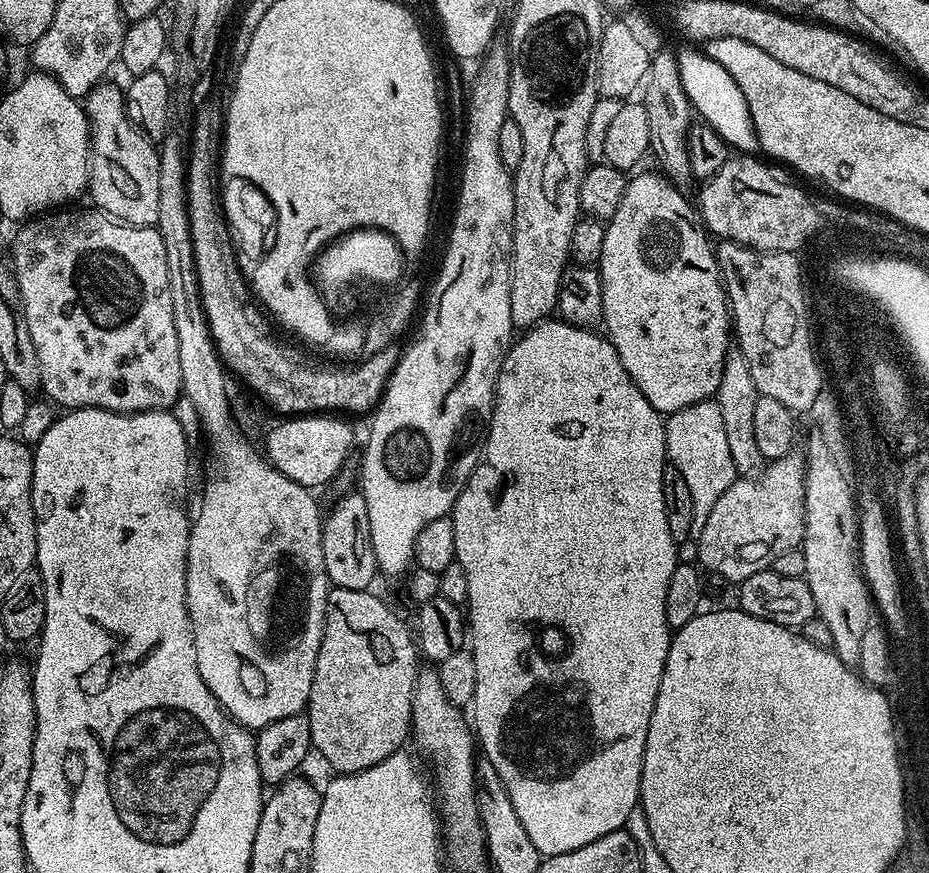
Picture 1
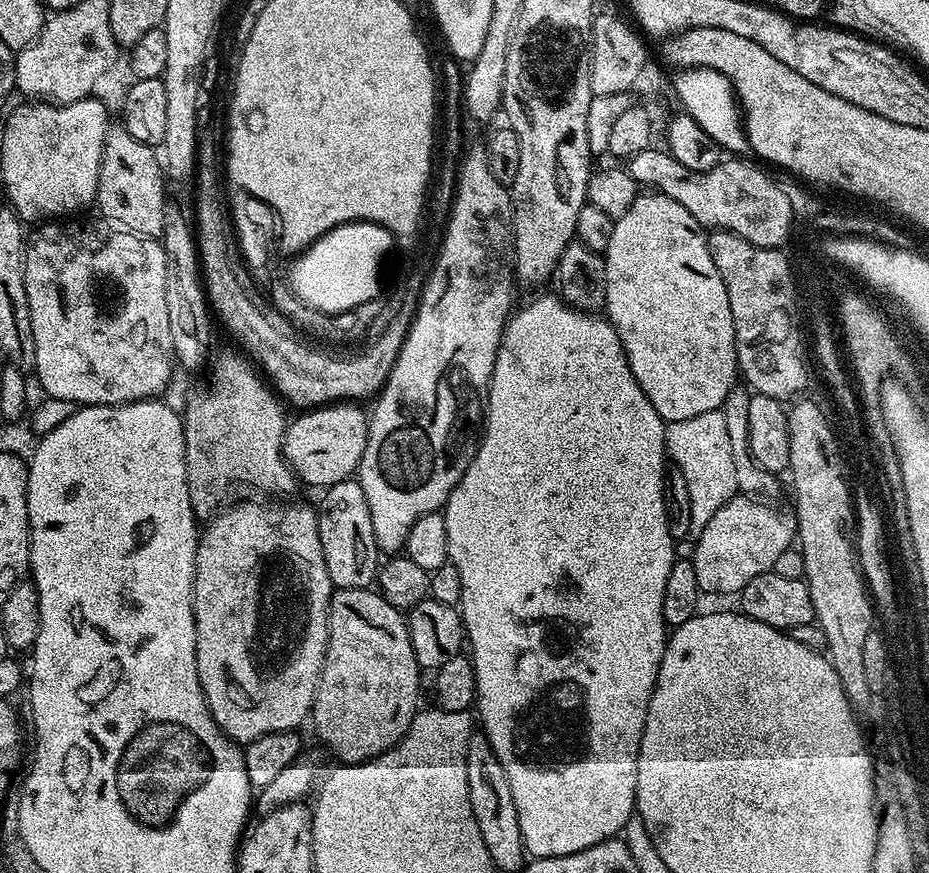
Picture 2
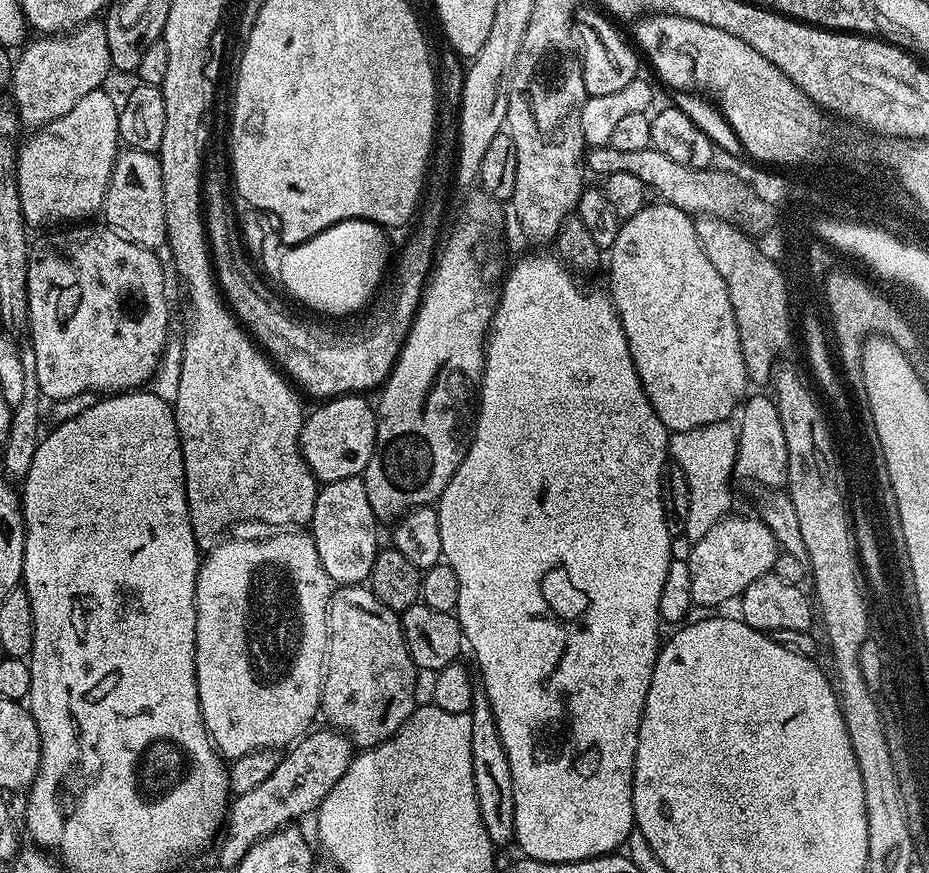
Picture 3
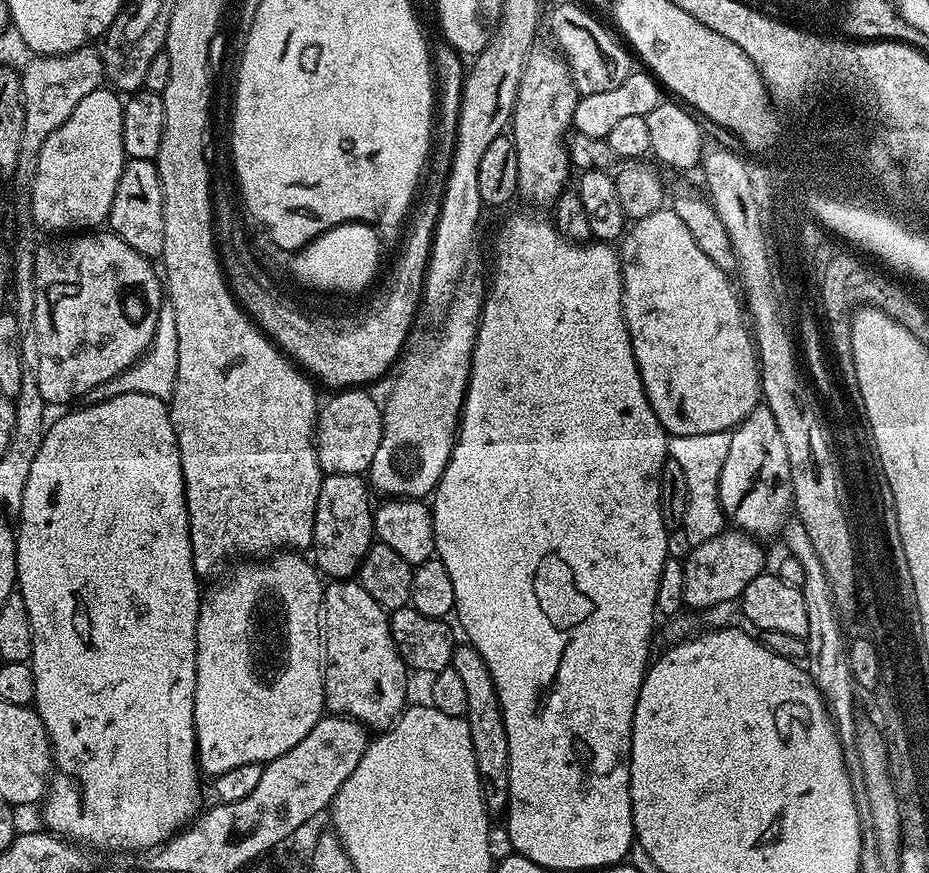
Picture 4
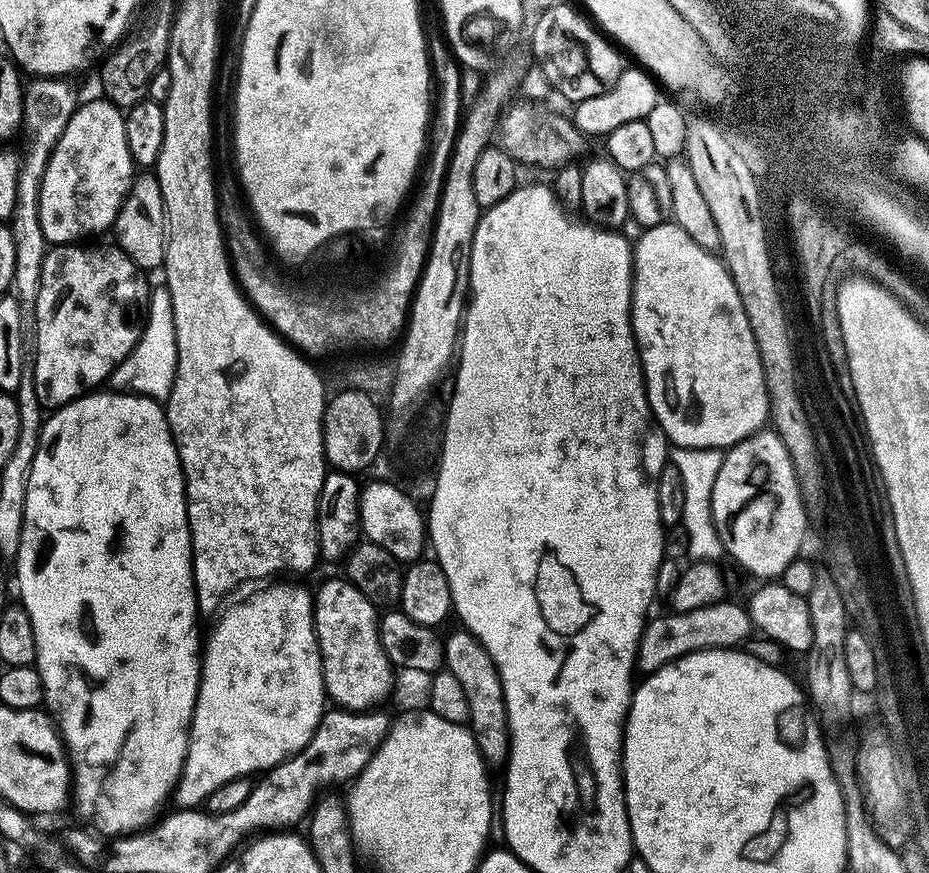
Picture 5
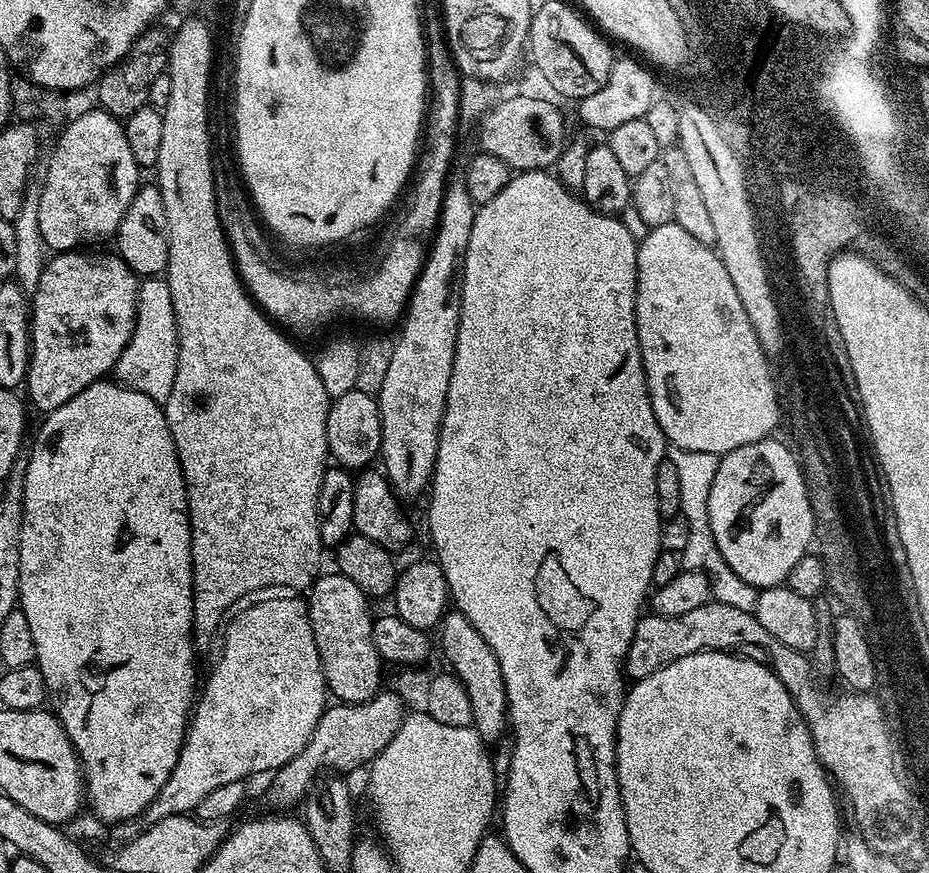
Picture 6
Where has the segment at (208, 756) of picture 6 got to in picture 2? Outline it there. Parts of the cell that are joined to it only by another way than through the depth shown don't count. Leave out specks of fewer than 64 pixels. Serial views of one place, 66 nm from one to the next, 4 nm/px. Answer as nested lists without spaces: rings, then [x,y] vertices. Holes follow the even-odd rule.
[[[272,502],[276,504],[236,504],[225,507],[207,521],[208,529],[201,531],[196,545],[196,569],[192,587],[192,605],[196,615],[196,665],[198,678],[212,712],[214,722],[230,739],[241,746],[251,740],[262,738],[271,732],[291,732],[299,729],[300,723],[309,719],[312,703],[318,690],[318,682],[328,649],[328,604],[332,601],[333,587],[330,574],[326,574],[326,558],[322,558],[322,538],[318,538],[317,509],[308,504]]]

